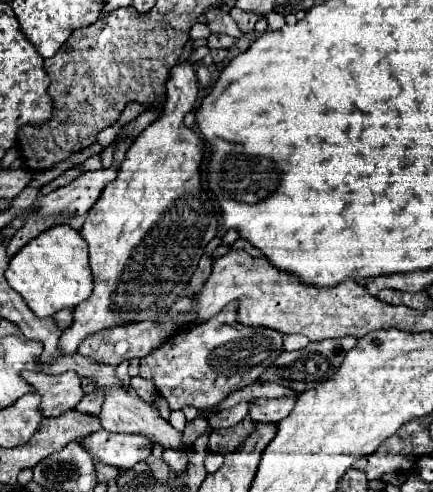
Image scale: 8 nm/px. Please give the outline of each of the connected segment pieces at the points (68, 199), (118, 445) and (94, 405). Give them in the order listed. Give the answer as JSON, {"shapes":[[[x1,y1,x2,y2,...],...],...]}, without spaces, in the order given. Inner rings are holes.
{"shapes":[[[118,167,98,169,82,173,78,179,68,183,66,187,60,187,48,195,38,195,36,205,40,205,38,215,52,215,60,211,68,211,70,215,86,215,90,207,100,197,102,189,116,179]],[[100,429,82,441,82,447,92,457,98,457,112,467,122,469,132,469,136,463,146,461,152,451,152,445,154,441,146,435,110,433,106,429]],[[94,391,94,393,90,393,90,395,84,395,84,397,82,397,82,401,78,403,76,411,86,413,86,415,94,415,94,417,98,417,102,407,102,403,100,403,100,401,102,401,100,391]]]}

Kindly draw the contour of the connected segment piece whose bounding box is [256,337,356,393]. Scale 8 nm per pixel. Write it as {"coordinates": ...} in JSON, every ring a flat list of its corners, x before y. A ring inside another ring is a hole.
{"coordinates":[[342,337,342,339,326,339,322,343,308,343,304,349,294,351,294,353,282,353,260,377,256,383,278,383,282,387,288,387,296,393,304,393,308,389,314,389,320,385,324,379,332,377,340,363,344,361,344,355,354,347,356,339,352,337]]}

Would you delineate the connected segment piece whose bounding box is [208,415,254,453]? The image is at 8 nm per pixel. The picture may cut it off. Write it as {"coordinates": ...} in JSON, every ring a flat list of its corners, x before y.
{"coordinates":[[246,415,238,425,230,427,230,429,214,431,210,435,208,451,212,451,212,453,230,453,230,451,236,449,236,445,242,443,242,439,246,439,250,435,252,429,254,429,254,421]]}

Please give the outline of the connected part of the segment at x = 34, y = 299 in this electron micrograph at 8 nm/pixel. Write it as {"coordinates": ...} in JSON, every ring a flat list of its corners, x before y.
{"coordinates":[[54,227,52,231,46,231,44,235,32,239,32,243,22,247,10,259,6,281,16,293,22,295,34,315,52,317,60,309,72,309,84,299,88,299,94,289,92,271,88,263,88,245,76,229]]}

